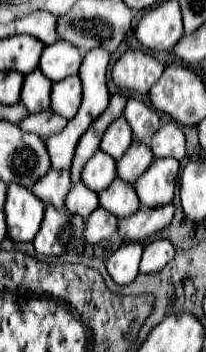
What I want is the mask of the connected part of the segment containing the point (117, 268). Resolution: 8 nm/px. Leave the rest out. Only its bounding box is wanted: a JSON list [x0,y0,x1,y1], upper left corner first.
[106,242,142,286]

